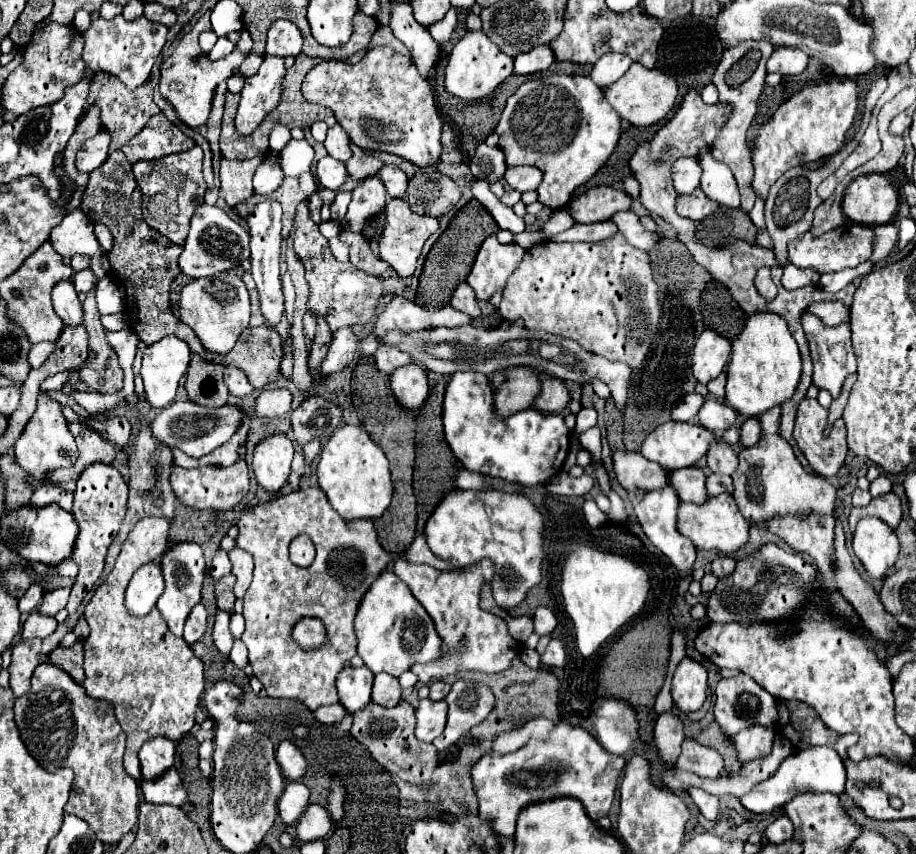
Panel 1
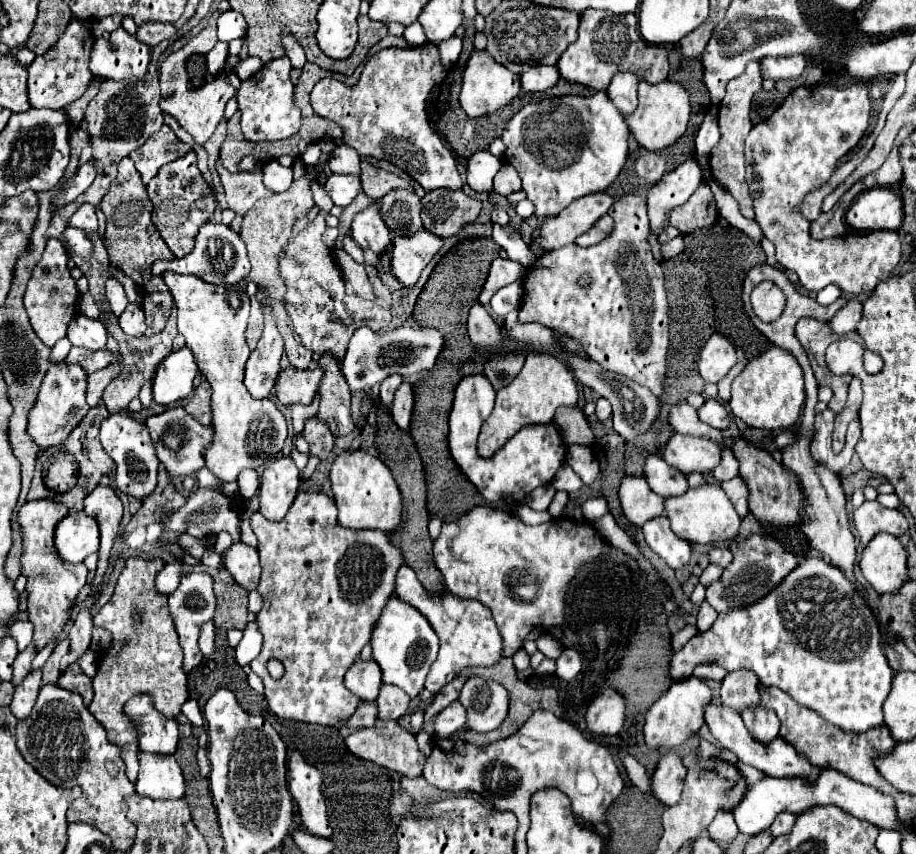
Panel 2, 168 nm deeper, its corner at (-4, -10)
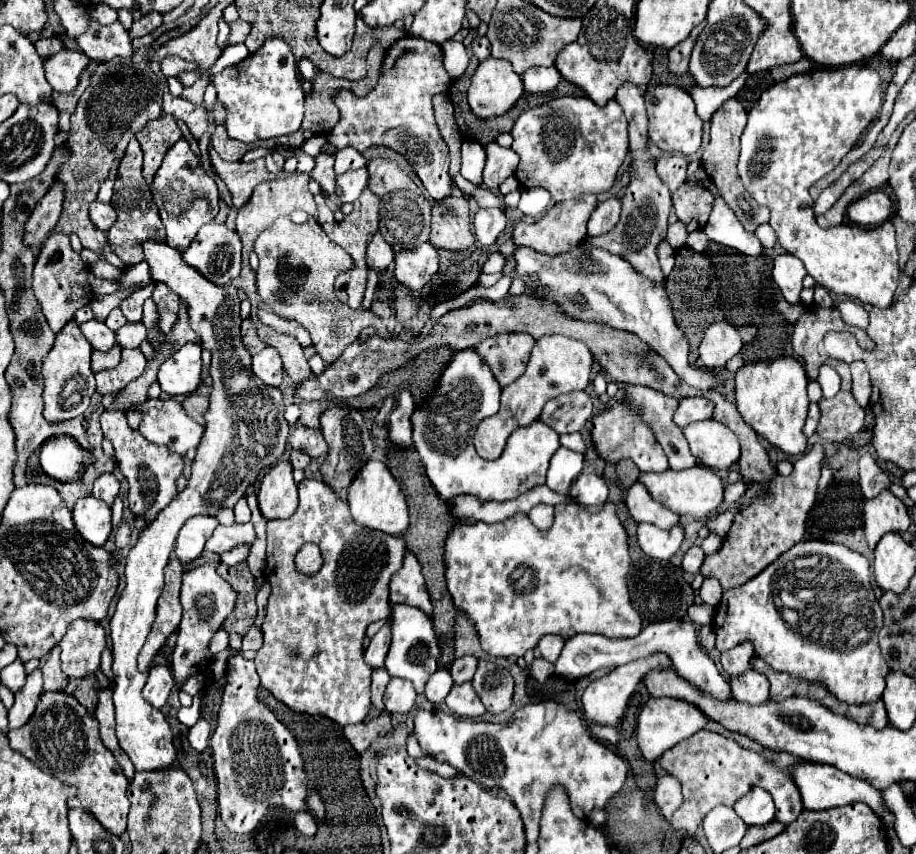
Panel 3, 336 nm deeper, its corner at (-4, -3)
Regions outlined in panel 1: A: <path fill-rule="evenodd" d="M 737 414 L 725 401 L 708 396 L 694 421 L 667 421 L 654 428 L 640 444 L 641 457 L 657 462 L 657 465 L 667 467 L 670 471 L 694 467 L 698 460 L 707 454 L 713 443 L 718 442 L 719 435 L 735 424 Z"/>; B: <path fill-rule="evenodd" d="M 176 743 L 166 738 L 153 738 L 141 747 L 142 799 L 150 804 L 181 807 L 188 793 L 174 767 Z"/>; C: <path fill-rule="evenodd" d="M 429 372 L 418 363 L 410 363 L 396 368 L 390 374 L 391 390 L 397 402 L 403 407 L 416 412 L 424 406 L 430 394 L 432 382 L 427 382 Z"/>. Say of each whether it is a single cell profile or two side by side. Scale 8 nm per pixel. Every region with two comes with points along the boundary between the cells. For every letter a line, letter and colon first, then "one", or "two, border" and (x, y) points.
A: two, border (695, 419), (709, 430), (719, 434)
B: two, border (173, 767), (155, 780), (142, 780)
C: one

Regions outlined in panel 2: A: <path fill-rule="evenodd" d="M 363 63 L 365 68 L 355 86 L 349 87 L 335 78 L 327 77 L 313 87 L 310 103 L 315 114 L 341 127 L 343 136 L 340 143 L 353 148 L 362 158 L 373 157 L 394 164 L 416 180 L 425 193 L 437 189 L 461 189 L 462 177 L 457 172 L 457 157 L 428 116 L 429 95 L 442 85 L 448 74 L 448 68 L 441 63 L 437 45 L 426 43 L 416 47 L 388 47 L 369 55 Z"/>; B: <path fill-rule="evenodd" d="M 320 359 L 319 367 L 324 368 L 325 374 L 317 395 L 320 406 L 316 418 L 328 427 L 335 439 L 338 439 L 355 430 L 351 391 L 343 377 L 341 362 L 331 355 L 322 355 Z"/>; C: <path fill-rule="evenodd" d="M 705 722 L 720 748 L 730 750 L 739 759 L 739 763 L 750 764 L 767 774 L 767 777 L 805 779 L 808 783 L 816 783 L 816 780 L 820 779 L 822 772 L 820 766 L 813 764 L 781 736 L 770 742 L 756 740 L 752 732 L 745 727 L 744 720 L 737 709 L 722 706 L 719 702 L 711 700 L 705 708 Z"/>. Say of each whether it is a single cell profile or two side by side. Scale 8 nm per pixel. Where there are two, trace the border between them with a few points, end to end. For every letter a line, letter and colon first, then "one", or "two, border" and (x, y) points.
A: one
B: one
C: one

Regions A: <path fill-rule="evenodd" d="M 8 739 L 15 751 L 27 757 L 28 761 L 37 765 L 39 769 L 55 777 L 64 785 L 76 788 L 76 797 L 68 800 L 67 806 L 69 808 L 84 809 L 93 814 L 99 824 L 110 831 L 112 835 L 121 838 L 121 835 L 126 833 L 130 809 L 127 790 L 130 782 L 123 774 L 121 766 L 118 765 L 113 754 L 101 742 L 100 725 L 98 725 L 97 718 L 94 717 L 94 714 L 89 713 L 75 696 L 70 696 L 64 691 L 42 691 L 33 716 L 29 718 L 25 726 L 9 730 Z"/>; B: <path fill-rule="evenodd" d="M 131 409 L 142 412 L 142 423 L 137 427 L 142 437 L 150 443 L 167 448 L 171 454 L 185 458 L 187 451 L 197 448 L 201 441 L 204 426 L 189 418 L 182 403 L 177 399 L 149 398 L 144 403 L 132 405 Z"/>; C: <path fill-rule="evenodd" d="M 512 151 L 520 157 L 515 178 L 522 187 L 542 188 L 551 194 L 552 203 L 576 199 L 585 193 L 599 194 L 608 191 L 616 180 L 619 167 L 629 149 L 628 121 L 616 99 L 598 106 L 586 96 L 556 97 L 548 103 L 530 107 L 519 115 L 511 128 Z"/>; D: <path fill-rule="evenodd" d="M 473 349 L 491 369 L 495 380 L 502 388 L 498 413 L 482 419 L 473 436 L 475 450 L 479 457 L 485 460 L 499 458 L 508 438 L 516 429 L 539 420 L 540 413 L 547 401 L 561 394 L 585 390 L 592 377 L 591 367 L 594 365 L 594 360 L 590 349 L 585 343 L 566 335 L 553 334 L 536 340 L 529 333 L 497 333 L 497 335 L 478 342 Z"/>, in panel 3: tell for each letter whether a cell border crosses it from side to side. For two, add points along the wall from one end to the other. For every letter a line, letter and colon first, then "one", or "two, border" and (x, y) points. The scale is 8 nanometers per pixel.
A: one
B: one
C: one
D: two, border (535, 339), (524, 371), (510, 384), (502, 388)

